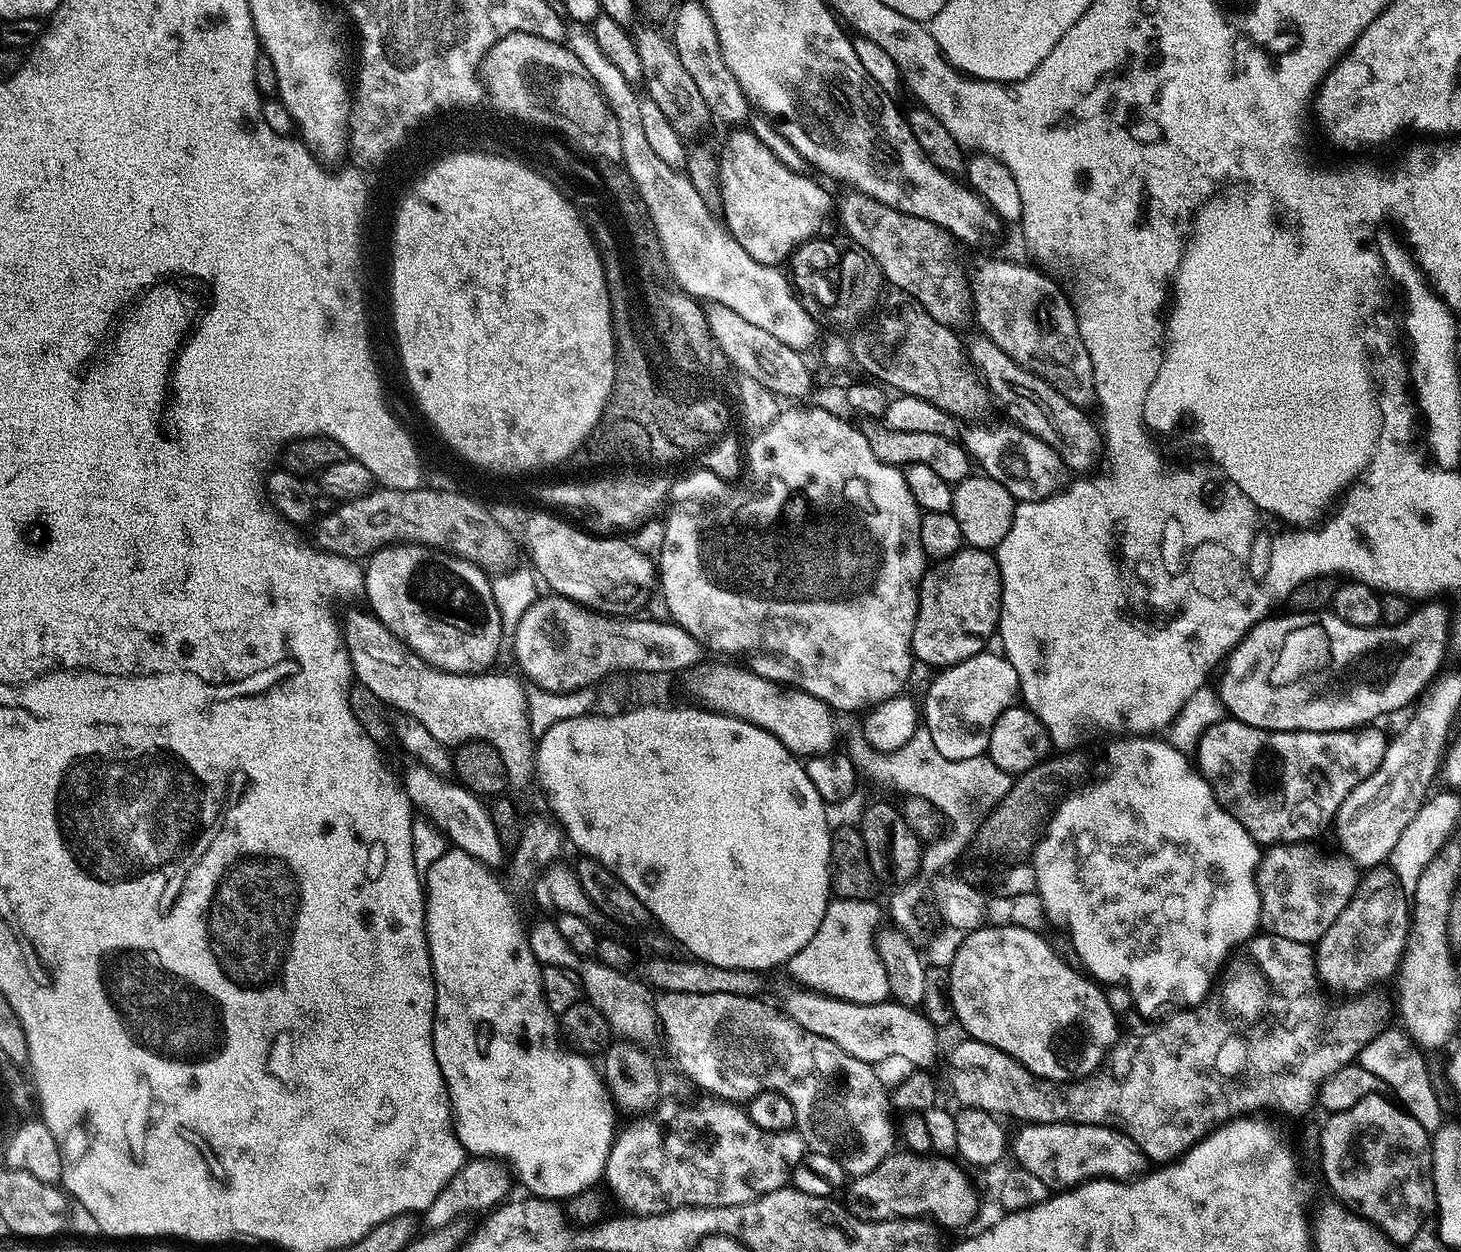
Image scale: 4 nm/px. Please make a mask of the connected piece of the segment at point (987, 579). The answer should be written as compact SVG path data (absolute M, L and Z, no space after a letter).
M963 547L945 560L937 559L932 568L925 571L920 583L920 605L914 626L912 654L924 664L937 664L943 670L958 664L972 655L978 655L989 647L988 639L997 635L1000 626L1000 571L995 555L986 548Z

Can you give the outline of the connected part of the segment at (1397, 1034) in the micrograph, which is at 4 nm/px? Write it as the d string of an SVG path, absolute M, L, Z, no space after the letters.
M1384 1029L1363 1048L1358 1057L1358 1062L1364 1070L1374 1074L1381 1085L1392 1090L1391 1095L1402 1108L1411 1114L1429 1134L1436 1133L1444 1125L1444 1113L1439 1106L1439 1093L1435 1092L1428 1068L1423 1058L1425 1055L1418 1051L1406 1032Z

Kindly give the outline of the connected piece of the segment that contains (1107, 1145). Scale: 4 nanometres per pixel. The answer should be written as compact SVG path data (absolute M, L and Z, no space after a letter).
M1024 1124L1021 1129L1016 1141L1011 1141L1011 1155L1016 1155L1015 1163L1019 1167L1030 1170L1030 1174L1046 1182L1049 1190L1064 1190L1093 1178L1130 1180L1141 1175L1150 1164L1144 1151L1116 1128L1103 1128L1097 1124Z

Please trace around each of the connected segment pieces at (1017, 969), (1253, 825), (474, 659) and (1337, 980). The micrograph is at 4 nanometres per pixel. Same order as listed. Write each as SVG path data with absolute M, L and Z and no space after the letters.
M1011 922L1000 924L997 928L985 926L975 928L969 933L964 942L954 954L952 963L947 970L950 974L950 998L952 999L952 1011L955 1023L961 1024L965 1028L967 1035L978 1042L986 1042L990 1046L1005 1052L1007 1056L1017 1061L1027 1072L1041 1080L1051 1080L1053 1082L1077 1082L1085 1079L1097 1071L1103 1065L1107 1055L1116 1046L1118 1037L1121 1035L1122 1028L1116 1025L1116 1012L1112 1009L1112 1004L1108 1001L1108 996L1103 987L1091 976L1085 974L1079 967L1071 968L1046 941L1040 937L1039 931L1019 928Z
M1225 718L1210 725L1200 735L1194 760L1218 802L1242 822L1257 844L1299 844L1315 841L1315 836L1333 823L1346 796L1377 770L1389 741L1389 737L1384 737L1376 726L1347 732L1267 732L1240 720Z
M397 542L367 557L362 592L368 595L367 607L372 615L427 664L443 672L479 674L495 665L492 663L500 652L500 638L504 634L504 622L494 602L492 581L489 573L484 572L487 571L481 565L453 556L451 552L428 548L424 544Z
M1395 883L1361 891L1315 945L1319 983L1336 992L1364 992L1397 974L1407 944L1410 900Z

